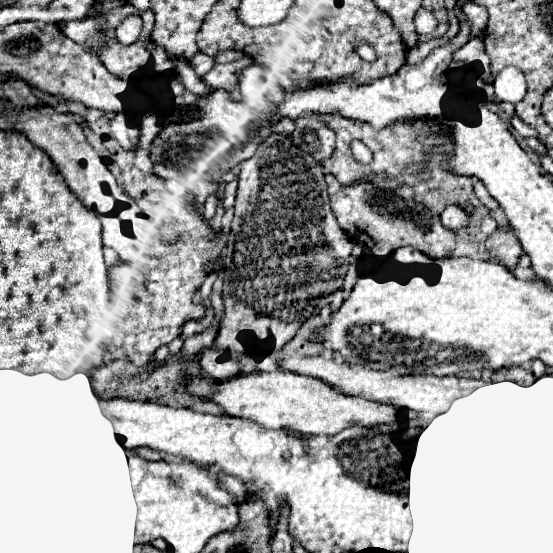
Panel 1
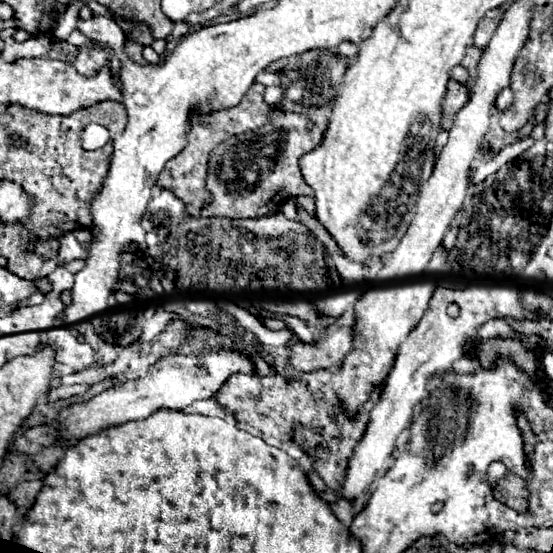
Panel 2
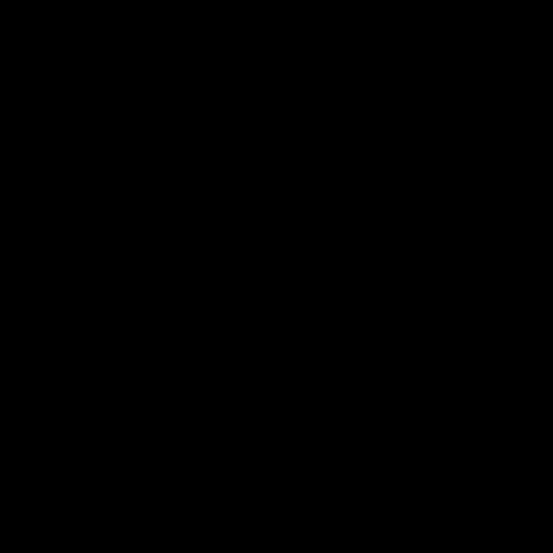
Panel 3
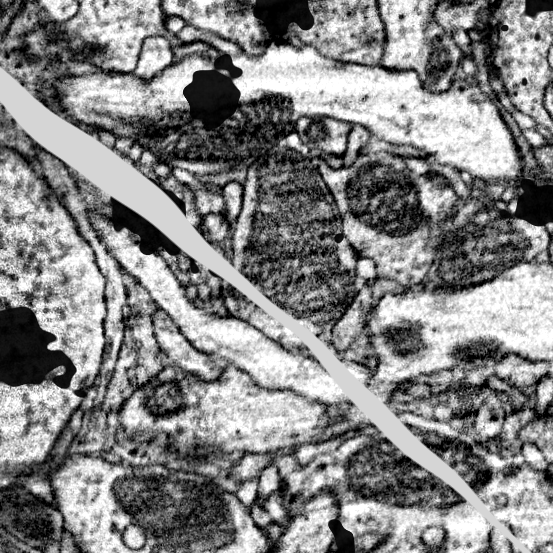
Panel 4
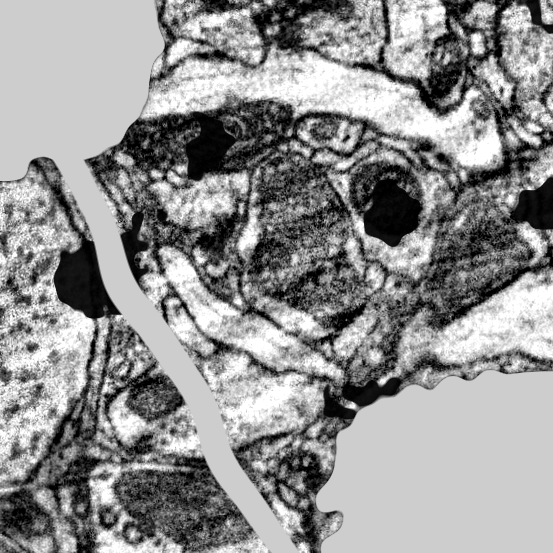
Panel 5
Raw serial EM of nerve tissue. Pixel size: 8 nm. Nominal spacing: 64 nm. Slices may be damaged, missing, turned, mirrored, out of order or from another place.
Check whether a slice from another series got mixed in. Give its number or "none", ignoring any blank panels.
none

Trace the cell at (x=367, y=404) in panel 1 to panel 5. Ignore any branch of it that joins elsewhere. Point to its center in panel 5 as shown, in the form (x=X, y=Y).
(x=227, y=403)

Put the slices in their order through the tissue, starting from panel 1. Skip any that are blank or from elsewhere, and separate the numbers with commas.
1, 2, 4, 5

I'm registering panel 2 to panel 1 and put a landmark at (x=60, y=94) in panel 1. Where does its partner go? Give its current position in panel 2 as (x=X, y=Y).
(x=28, y=408)

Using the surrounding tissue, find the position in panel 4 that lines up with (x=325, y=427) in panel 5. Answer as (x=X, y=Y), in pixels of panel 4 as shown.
(x=308, y=442)

